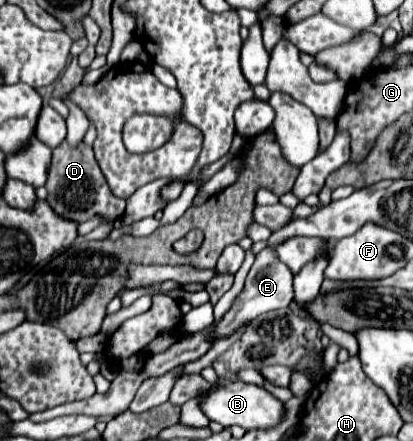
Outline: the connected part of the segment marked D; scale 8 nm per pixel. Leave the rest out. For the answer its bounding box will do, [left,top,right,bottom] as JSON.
[45,141,125,223]

